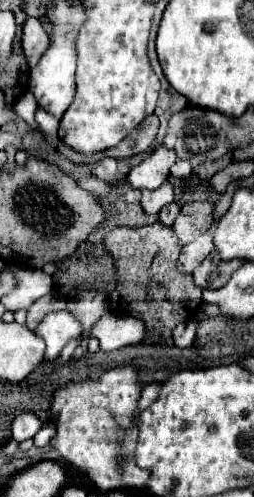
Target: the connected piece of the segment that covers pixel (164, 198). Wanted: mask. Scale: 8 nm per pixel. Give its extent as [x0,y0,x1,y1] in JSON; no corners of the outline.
[141,181,173,213]

